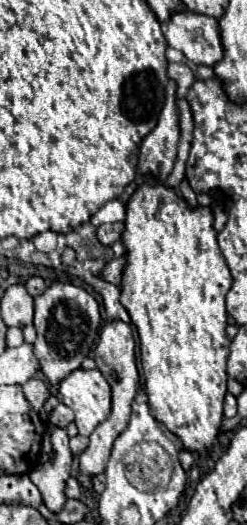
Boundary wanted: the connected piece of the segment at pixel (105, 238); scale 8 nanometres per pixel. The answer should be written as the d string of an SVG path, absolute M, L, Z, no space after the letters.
M120 221L118 223L102 223L96 227L96 235L102 245L112 245L112 243L120 241L122 229L124 229L124 223L120 223Z

